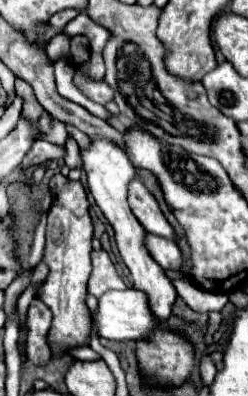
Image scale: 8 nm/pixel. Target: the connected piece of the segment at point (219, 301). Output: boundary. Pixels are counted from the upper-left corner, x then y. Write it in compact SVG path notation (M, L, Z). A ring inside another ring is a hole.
M173 280L172 283L184 302L198 313L220 311L229 300L224 292L203 292L182 280Z

